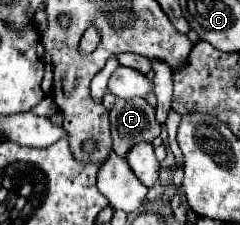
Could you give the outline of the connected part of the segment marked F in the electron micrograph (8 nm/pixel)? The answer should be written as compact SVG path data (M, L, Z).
M117 98L111 116L113 152L125 156L135 142L151 142L161 134L161 124L155 120L155 108L145 98Z

